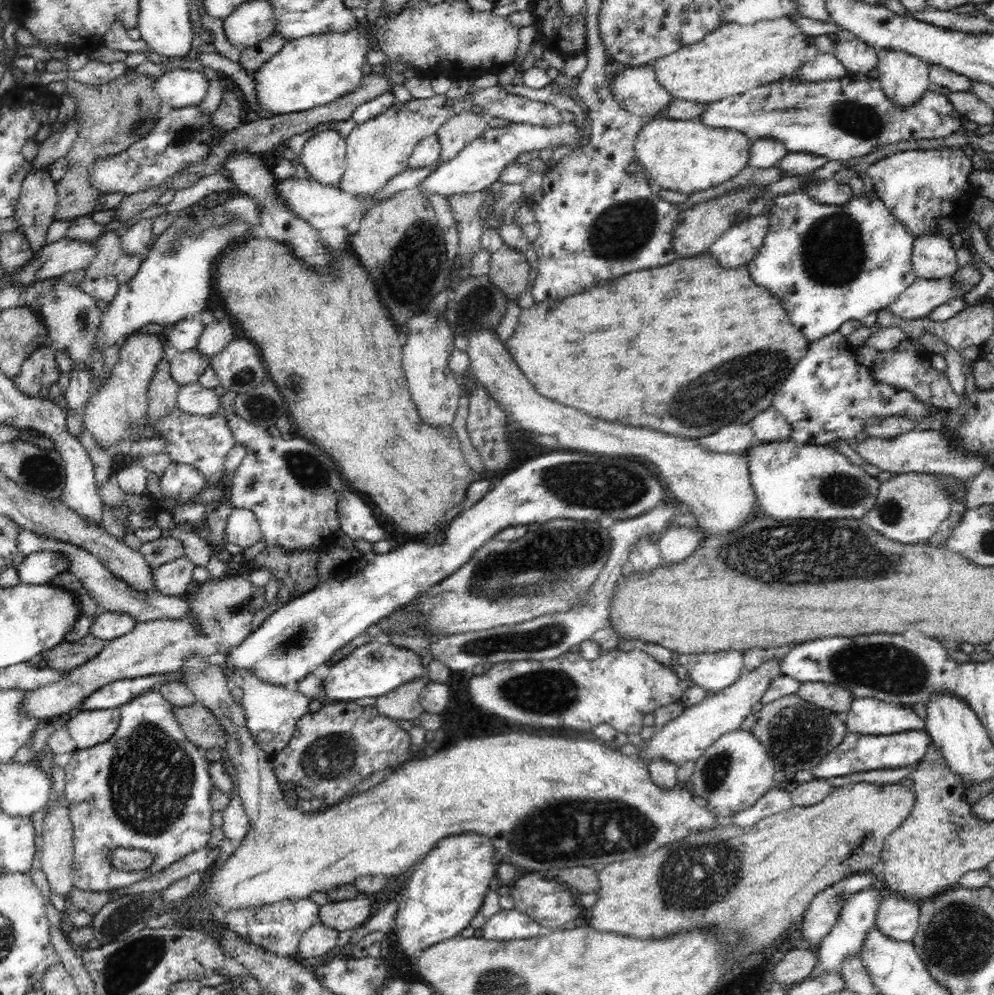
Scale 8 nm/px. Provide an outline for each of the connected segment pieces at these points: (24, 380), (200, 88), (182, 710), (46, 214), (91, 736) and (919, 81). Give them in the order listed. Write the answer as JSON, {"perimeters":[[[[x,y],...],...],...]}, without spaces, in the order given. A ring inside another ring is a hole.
{"perimeters":[[[[47,344],[40,347],[22,363],[20,372],[13,377],[14,384],[26,396],[48,399],[50,386],[60,378],[60,367],[56,363],[54,349]]],[[[166,70],[154,80],[154,89],[162,102],[172,108],[186,108],[204,100],[208,92],[208,78],[200,70]]],[[[202,704],[174,707],[173,715],[182,727],[185,737],[201,750],[225,748],[225,736],[220,723]]],[[[30,168],[23,180],[13,218],[21,227],[33,253],[47,245],[46,234],[54,221],[56,206],[56,183],[50,177],[49,168]]],[[[116,708],[80,711],[67,722],[66,730],[71,734],[77,748],[84,750],[108,740],[116,732],[120,720],[121,715]]],[[[878,50],[875,70],[885,98],[897,110],[910,110],[927,91],[929,67],[914,55],[898,50]]]]}

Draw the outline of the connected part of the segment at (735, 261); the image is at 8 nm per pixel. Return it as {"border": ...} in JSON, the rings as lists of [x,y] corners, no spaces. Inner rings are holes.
{"border":[[[769,213],[748,215],[744,222],[724,232],[708,248],[708,254],[724,268],[744,267],[765,240],[770,224]]]}

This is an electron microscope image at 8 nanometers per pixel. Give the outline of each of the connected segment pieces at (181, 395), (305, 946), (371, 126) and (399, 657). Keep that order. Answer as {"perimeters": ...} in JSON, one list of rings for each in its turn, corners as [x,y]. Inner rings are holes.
{"perimeters":[[[[199,382],[179,388],[177,408],[186,413],[204,415],[217,414],[220,399],[212,389],[204,388]]],[[[318,922],[308,928],[299,940],[297,952],[302,961],[315,961],[325,956],[334,948],[339,932]]],[[[444,94],[432,98],[413,98],[406,104],[395,102],[376,118],[357,124],[346,139],[347,165],[340,182],[340,189],[354,199],[374,199],[392,178],[409,168],[412,151],[426,136],[437,134],[437,130],[452,116],[450,100]]],[[[377,640],[356,647],[351,654],[329,667],[328,676],[322,682],[324,700],[327,702],[354,702],[368,696],[376,698],[426,676],[423,658],[416,652],[391,644],[381,644]]]]}

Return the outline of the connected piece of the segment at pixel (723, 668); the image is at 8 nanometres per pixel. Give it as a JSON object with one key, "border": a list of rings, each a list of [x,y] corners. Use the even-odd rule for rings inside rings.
{"border":[[[734,649],[678,656],[678,670],[695,686],[718,693],[744,673],[743,654]]]}

